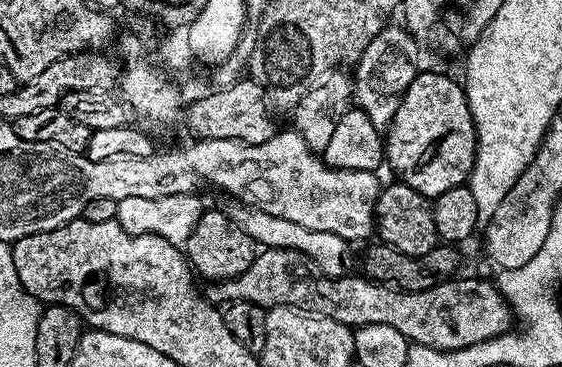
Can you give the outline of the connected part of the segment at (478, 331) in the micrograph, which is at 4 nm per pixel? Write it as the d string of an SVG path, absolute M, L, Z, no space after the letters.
M264 249L257 252L254 263L250 263L242 275L209 284L206 296L217 307L234 301L254 303L265 311L275 305L289 305L305 313L333 317L349 327L386 324L400 331L411 344L445 351L465 349L509 332L511 325L508 324L513 324L514 314L499 288L480 277L459 277L445 279L433 289L406 291L395 285L381 285L363 275L325 277L298 251Z

